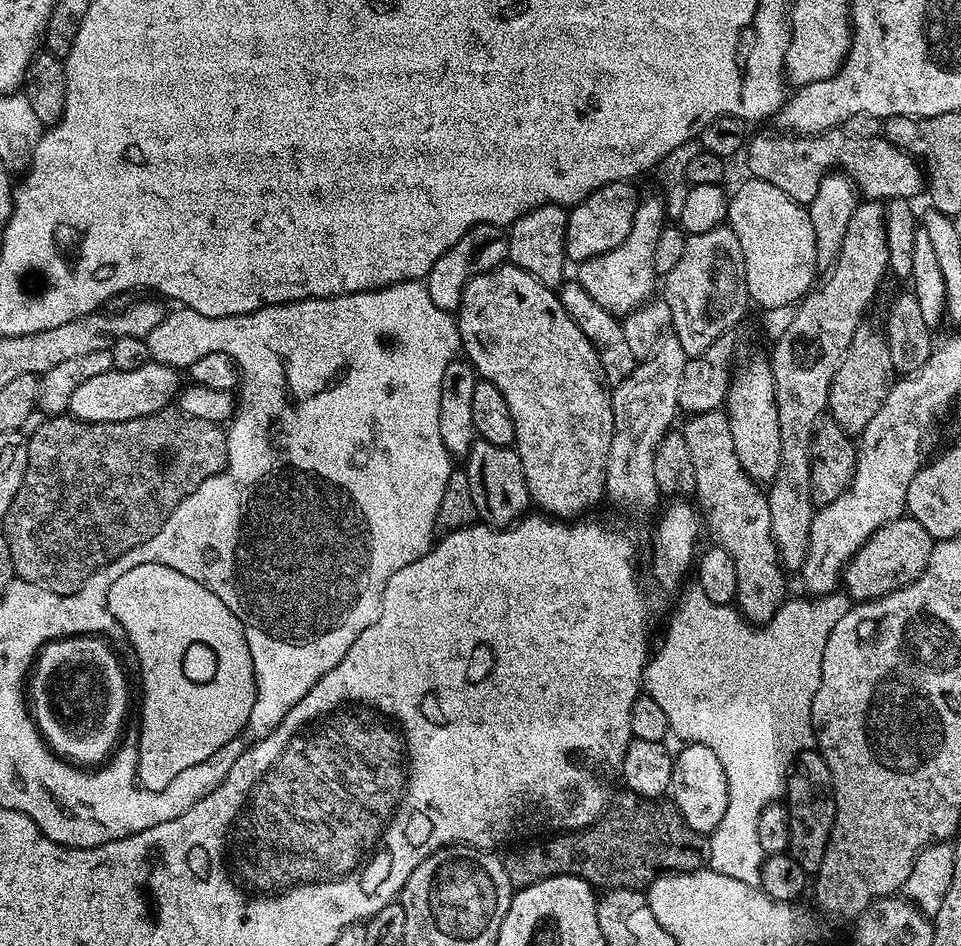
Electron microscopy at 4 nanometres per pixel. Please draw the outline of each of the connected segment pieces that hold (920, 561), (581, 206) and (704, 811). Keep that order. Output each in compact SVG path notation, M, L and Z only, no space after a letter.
M907 514L886 522L886 526L878 529L844 565L843 591L849 597L852 595L853 601L863 602L877 600L887 592L904 588L928 569L933 543L933 538L926 530L926 526L922 526L922 522L912 519Z
M619 180L594 190L582 202L571 205L564 239L564 255L569 261L583 262L601 256L626 242L638 203L638 195L632 187L631 183Z
M687 743L673 757L671 786L669 788L672 803L682 814L683 820L696 833L708 836L722 822L729 805L729 786L726 782L722 762L714 755L714 750L701 744Z

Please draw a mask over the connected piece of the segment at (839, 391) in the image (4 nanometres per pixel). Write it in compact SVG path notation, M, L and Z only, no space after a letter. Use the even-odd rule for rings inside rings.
M861 326L854 334L838 366L838 374L834 374L828 395L829 410L838 426L847 434L860 434L863 431L874 414L878 413L898 376L890 358L887 339L879 331L876 333L868 327Z

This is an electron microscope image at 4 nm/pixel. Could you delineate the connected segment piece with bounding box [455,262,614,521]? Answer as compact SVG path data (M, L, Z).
M505 262L500 267L473 276L464 287L462 302L458 311L455 313L456 325L460 331L460 347L463 355L469 364L476 370L476 375L480 380L488 380L506 398L506 406L510 406L510 418L514 418L514 434L516 435L516 453L522 458L522 470L526 474L528 483L528 494L533 505L536 504L541 513L553 518L571 521L573 518L580 518L585 515L587 508L592 508L601 499L605 499L604 479L608 469L608 459L610 458L610 442L614 438L614 410L612 409L612 394L608 380L604 377L602 362L594 350L594 346L578 330L574 318L566 314L562 306L559 295L553 289L547 288L538 278L526 274L526 270L517 268L511 262Z

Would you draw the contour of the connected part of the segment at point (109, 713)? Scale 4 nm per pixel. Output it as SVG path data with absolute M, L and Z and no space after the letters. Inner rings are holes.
M79 634L53 640L40 649L40 654L36 657L34 667L30 672L30 715L32 719L36 721L36 726L40 729L40 735L44 737L45 742L48 743L48 747L51 748L57 756L77 766L103 765L105 761L116 752L122 740L120 735L124 732L124 719L128 716L128 680L124 677L124 668L120 665L119 658L116 657L107 646L109 647L103 639L97 638L92 634Z

